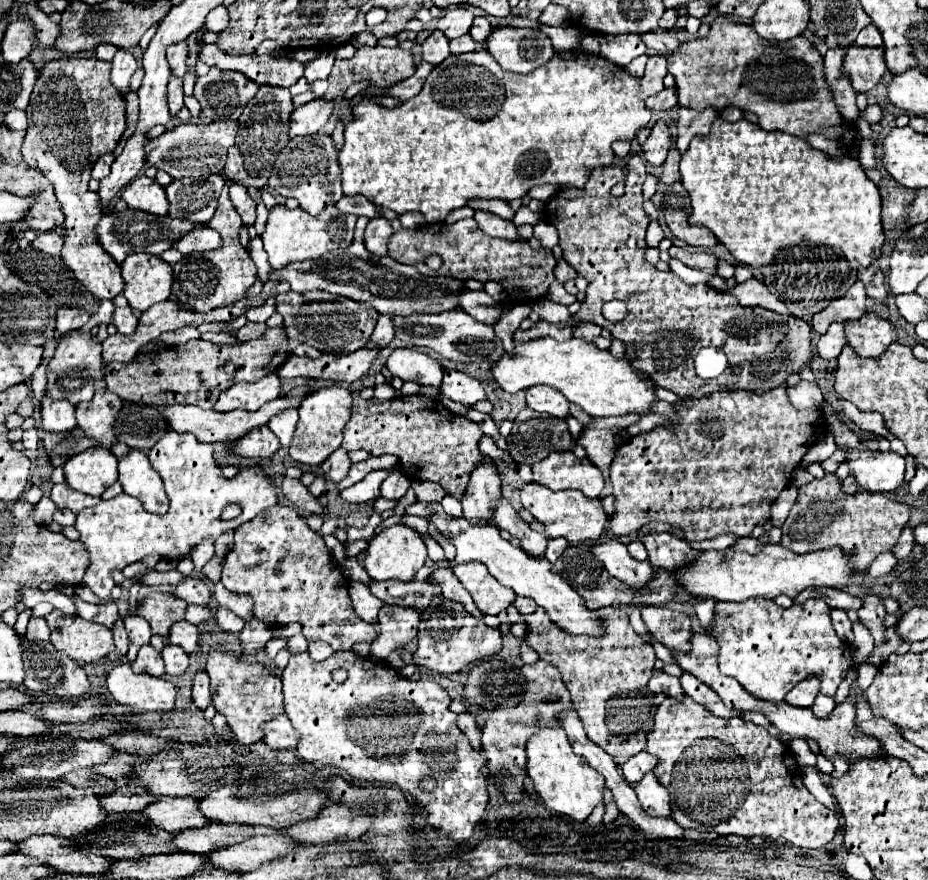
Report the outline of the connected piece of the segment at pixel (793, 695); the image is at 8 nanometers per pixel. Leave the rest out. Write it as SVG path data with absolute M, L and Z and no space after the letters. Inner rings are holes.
M811 676L811 680L803 680L803 684L797 684L787 696L785 702L797 708L809 708L815 700L815 696L819 694L819 680L815 680L815 676Z

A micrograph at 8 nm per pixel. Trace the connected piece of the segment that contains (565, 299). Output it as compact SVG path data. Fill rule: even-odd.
M556 280L549 287L546 297L553 302L565 306L569 306L569 304L573 304L573 302L577 300L575 296L571 296L571 294L564 289L564 285L562 283Z

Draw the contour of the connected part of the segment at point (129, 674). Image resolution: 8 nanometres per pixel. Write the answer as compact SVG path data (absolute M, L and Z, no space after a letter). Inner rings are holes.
M129 664L115 666L107 676L107 688L117 704L131 706L135 712L171 712L175 710L175 686L165 678L135 674Z

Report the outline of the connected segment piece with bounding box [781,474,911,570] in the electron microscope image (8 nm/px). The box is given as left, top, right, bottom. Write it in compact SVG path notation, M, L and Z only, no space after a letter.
M827 474L823 480L813 480L799 488L797 502L783 524L781 546L793 552L813 552L837 546L853 558L853 570L863 570L881 552L887 552L895 546L909 516L911 508L907 504L891 500L885 494L871 492L857 492L855 496L849 496L841 490L837 476Z

